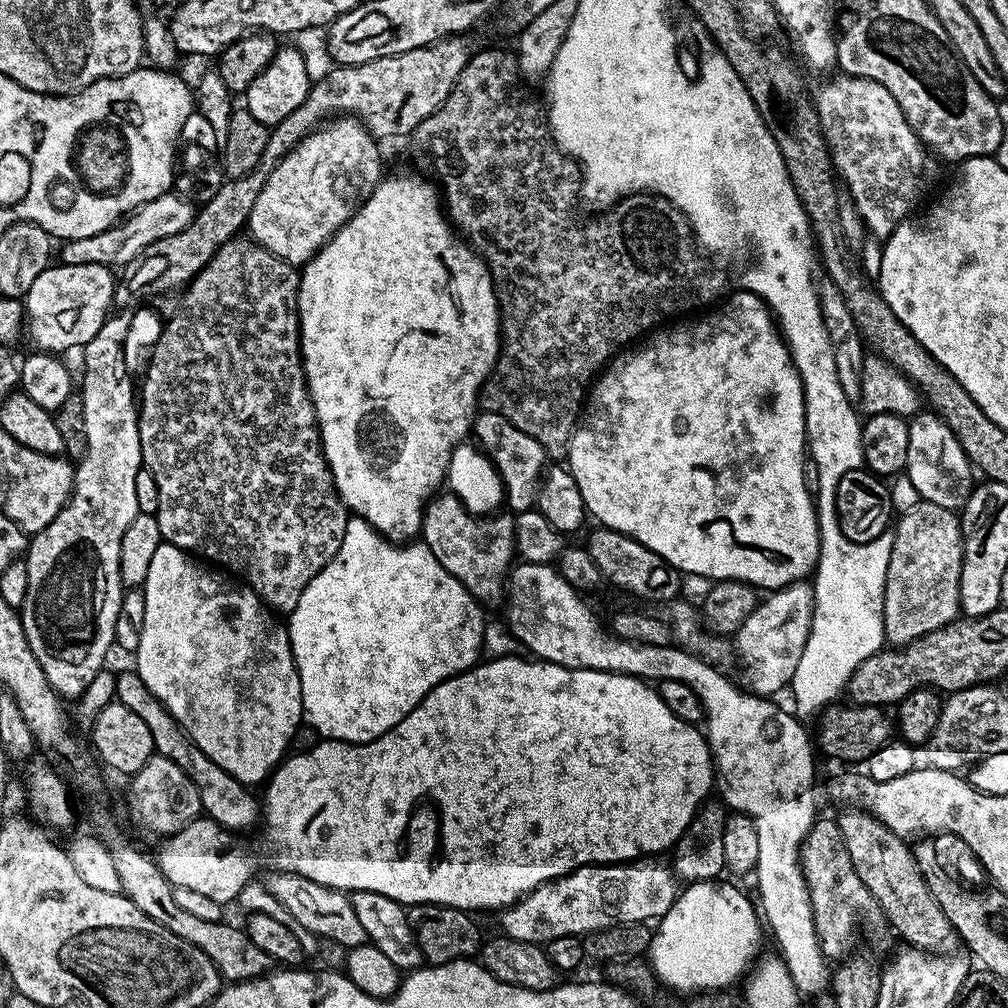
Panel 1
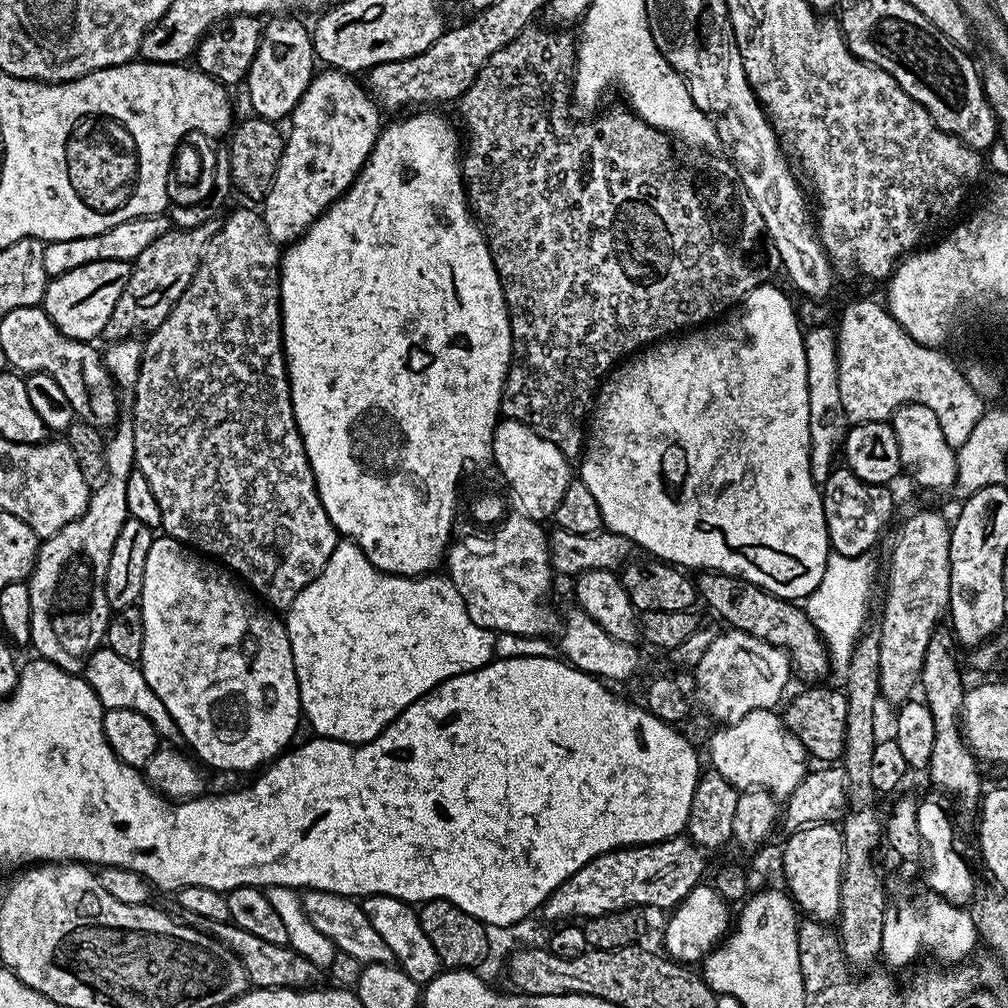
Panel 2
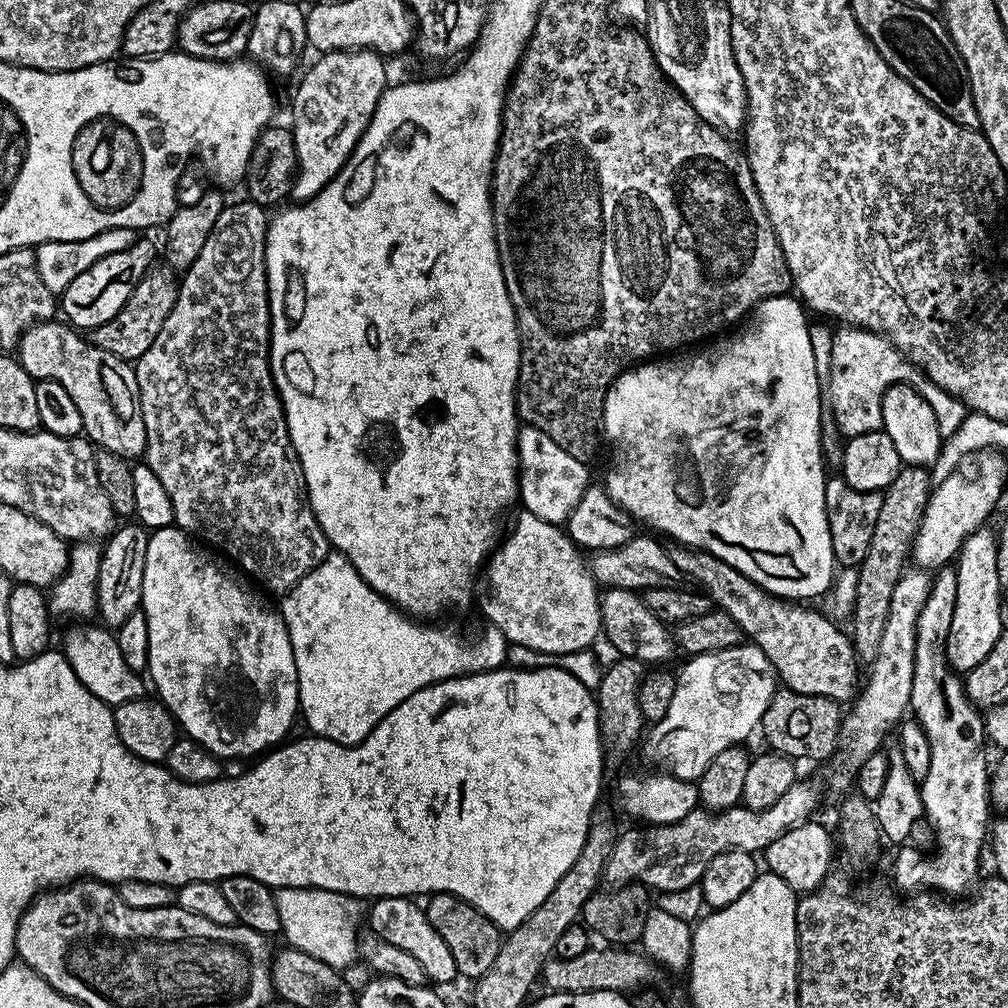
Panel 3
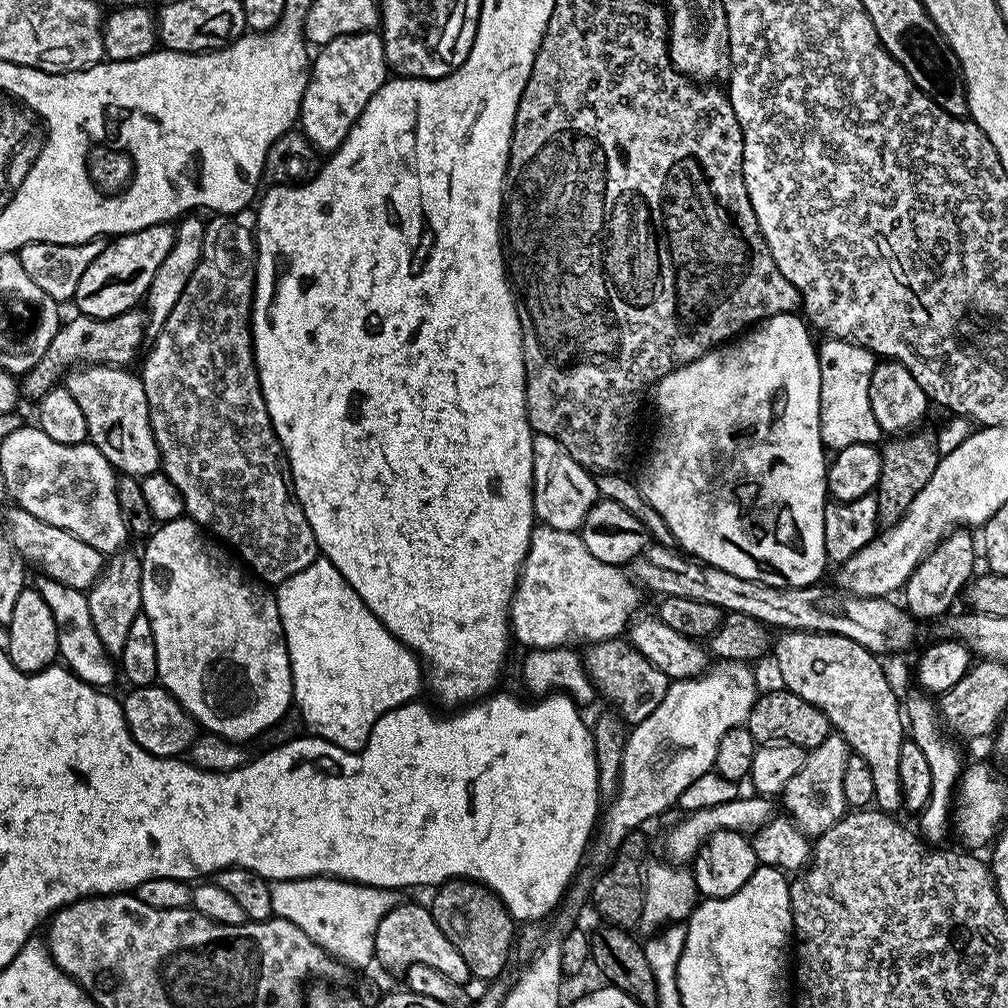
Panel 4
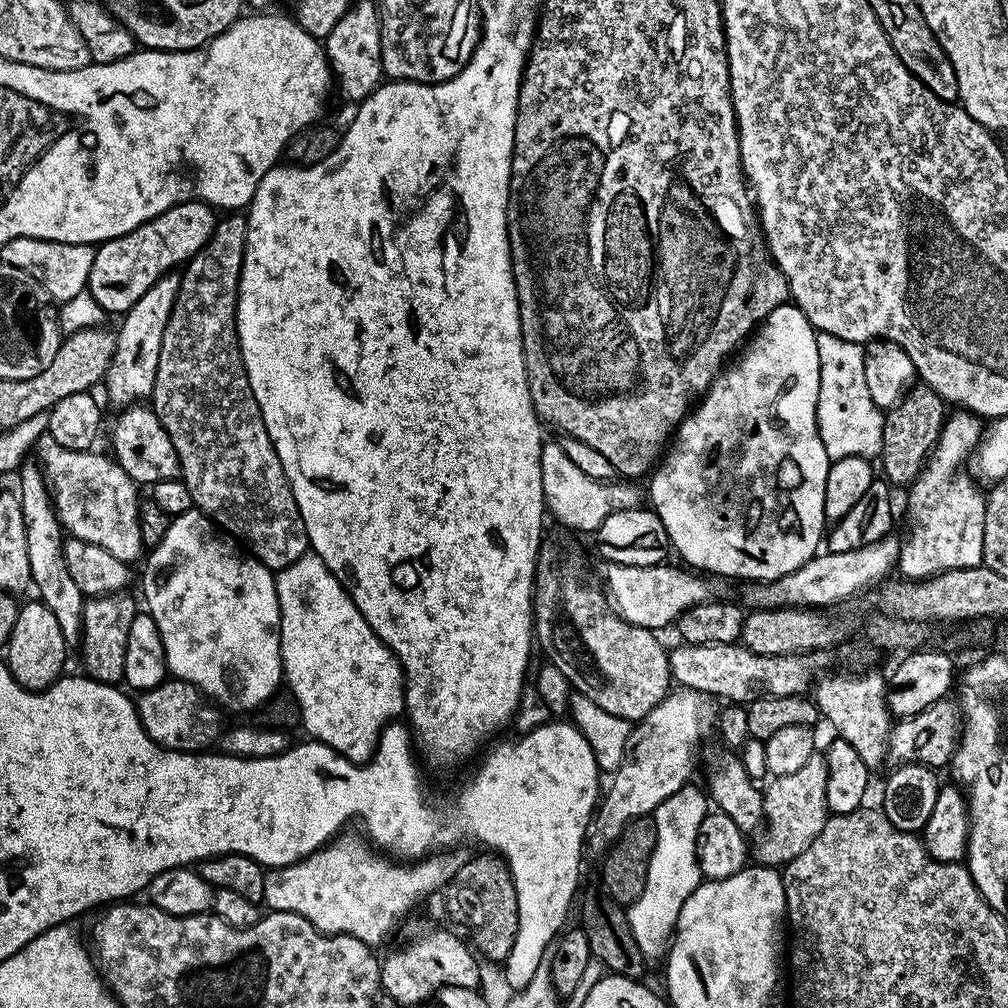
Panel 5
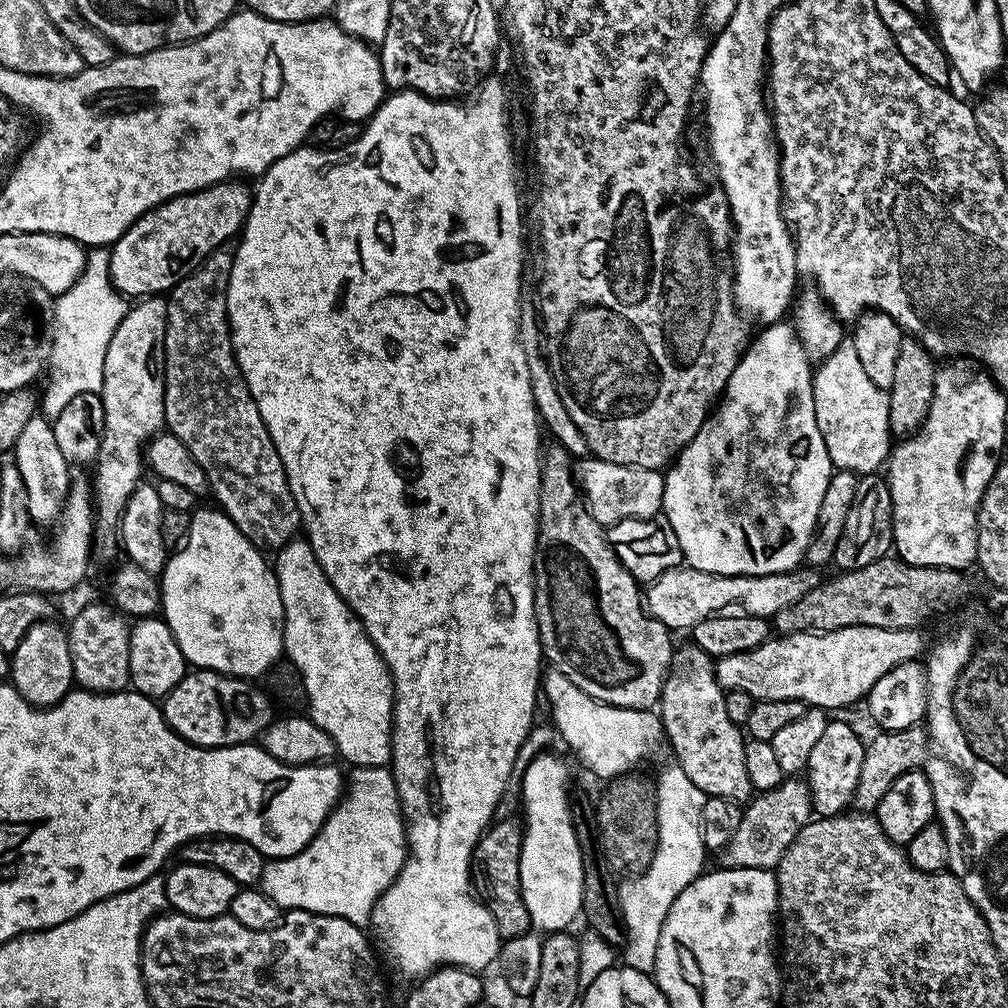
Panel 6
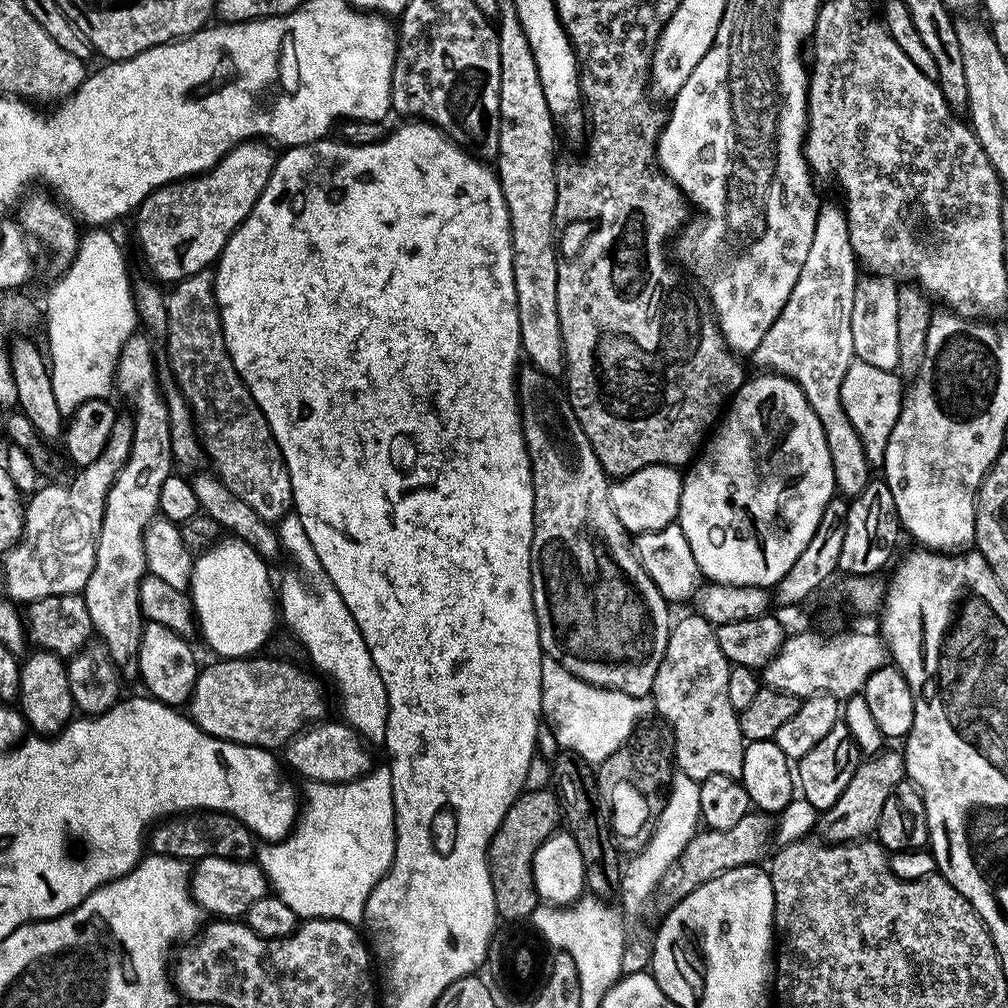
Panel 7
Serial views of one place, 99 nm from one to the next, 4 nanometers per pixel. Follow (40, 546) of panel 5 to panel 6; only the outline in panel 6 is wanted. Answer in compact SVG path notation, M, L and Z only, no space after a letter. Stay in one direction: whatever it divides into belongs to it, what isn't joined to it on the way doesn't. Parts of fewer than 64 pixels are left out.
M37 414L30 418L30 422L26 422L26 430L18 434L18 442L14 449L14 463L18 472L22 474L26 486L31 523L36 526L38 524L55 525L68 497L70 465L66 458L62 458L62 449L58 447L58 441L54 438L51 419Z

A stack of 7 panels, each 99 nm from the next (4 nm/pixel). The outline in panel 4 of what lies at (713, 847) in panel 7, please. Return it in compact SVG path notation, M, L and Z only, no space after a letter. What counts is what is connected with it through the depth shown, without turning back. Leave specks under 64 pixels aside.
M829 734L822 746L811 749L802 762L802 770L786 782L782 801L788 807L787 815L809 838L820 836L834 826L849 811L842 782L846 774L846 762L850 755L847 741L839 734Z

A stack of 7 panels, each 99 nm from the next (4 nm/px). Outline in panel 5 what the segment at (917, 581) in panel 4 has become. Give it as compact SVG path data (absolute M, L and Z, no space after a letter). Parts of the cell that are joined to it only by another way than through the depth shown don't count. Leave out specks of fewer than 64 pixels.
M956 410L945 419L944 429L938 438L936 448L920 477L907 489L908 492L908 537L903 537L900 545L898 572L905 580L929 580L939 572L949 572L955 568L978 568L984 563L982 534L986 522L985 493L976 489L977 481L971 475L959 476L960 467L973 459L982 439L981 417L971 412Z

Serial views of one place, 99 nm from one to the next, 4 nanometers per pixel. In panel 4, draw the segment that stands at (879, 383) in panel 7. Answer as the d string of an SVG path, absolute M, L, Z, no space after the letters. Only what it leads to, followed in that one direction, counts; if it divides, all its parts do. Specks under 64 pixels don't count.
M821 339L820 354L820 438L825 449L839 450L855 444L876 444L882 433L870 410L870 374L878 360L872 351L851 340Z

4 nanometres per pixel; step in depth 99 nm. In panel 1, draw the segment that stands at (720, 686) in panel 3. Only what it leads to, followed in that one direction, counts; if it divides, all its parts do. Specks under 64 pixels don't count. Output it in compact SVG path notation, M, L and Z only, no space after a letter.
M797 582L773 591L759 601L756 609L749 614L734 635L734 656L742 667L744 676L748 679L747 691L765 698L771 697L780 687L791 685L794 669L798 666L798 658L802 658L802 650L806 646L806 638L812 625L812 584Z

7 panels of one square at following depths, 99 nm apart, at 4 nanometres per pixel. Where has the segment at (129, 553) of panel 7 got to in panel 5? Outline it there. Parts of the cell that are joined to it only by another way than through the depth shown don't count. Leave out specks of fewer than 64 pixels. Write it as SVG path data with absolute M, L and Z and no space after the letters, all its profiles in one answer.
M173 270L167 272L128 312L123 313L124 320L116 332L116 349L114 358L108 367L102 384L108 387L108 400L123 410L131 405L147 401L154 390L154 382L158 378L158 358L162 354L162 334L166 334L166 322L170 322L170 314L174 310L174 302L180 293L181 273Z

